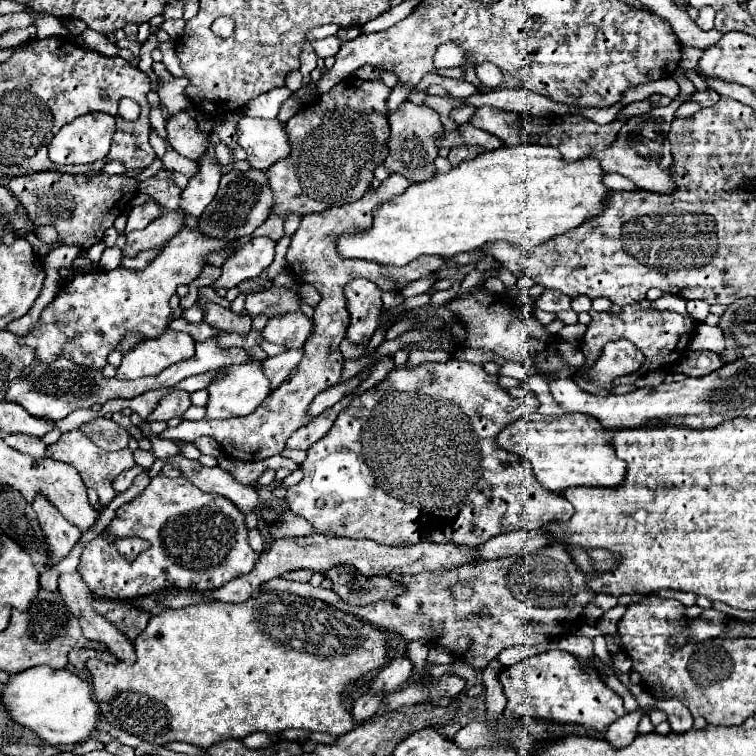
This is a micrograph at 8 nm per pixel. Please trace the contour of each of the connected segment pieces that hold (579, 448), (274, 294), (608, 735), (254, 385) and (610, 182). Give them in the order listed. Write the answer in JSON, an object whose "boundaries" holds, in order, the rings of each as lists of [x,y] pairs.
{"boundaries":[[[[579,412],[553,422],[525,416],[499,434],[499,446],[527,460],[539,484],[557,494],[563,494],[571,486],[619,488],[627,474],[627,464],[617,458],[603,426],[593,416]]],[[[273,286],[269,290],[249,294],[245,300],[245,308],[251,318],[255,318],[257,314],[267,314],[269,318],[273,318],[275,314],[299,310],[299,296],[287,288]]],[[[639,708],[637,712],[631,712],[631,714],[625,714],[623,718],[615,720],[607,732],[605,732],[605,740],[615,746],[615,748],[623,748],[623,746],[629,746],[633,742],[633,738],[638,735],[637,727],[641,716],[645,714],[645,708]]],[[[245,362],[237,366],[223,368],[225,374],[219,374],[209,386],[209,402],[207,402],[207,418],[235,418],[235,416],[247,416],[251,414],[271,392],[267,376],[263,374],[261,362]]],[[[605,174],[605,176],[603,176],[603,182],[605,182],[611,190],[641,190],[641,188],[637,188],[631,180],[623,178],[621,174]]]]}

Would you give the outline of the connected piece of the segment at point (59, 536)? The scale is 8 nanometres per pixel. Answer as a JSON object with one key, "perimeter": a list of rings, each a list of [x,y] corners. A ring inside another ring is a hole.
{"perimeter":[[[43,496],[35,498],[33,510],[37,512],[37,520],[47,542],[47,552],[51,554],[45,568],[51,568],[71,552],[71,548],[81,540],[83,532],[71,522],[67,522],[59,514],[59,510],[55,510],[55,506],[51,506]]]}

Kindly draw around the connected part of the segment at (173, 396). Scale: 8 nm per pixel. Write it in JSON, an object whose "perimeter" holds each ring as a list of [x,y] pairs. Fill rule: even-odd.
{"perimeter":[[[173,390],[169,392],[167,396],[161,398],[159,406],[147,416],[149,422],[153,420],[171,420],[175,416],[183,416],[185,410],[191,406],[191,400],[189,400],[189,394],[183,392],[183,390]]]}

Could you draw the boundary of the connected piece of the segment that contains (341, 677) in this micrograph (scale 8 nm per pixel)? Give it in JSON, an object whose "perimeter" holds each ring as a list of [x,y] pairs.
{"perimeter":[[[257,594],[249,598],[247,602],[241,604],[221,604],[221,602],[199,602],[193,606],[185,608],[165,608],[157,616],[151,616],[151,622],[147,628],[139,634],[135,640],[135,652],[137,652],[137,662],[127,666],[125,662],[115,662],[115,664],[105,664],[97,658],[87,660],[87,670],[91,672],[93,678],[93,688],[95,688],[95,698],[99,702],[101,714],[107,718],[109,724],[121,728],[127,734],[139,736],[155,746],[165,746],[169,742],[187,742],[199,748],[211,748],[217,742],[237,738],[243,740],[245,736],[253,732],[267,732],[267,734],[279,734],[287,728],[301,728],[301,730],[313,730],[313,732],[325,732],[331,736],[341,736],[347,734],[349,730],[355,728],[351,712],[345,708],[343,702],[343,690],[347,684],[353,683],[365,674],[381,668],[387,658],[387,646],[385,646],[385,634],[361,618],[347,614],[343,610],[337,610],[323,600],[311,600],[311,598],[301,598],[295,594]]]}

